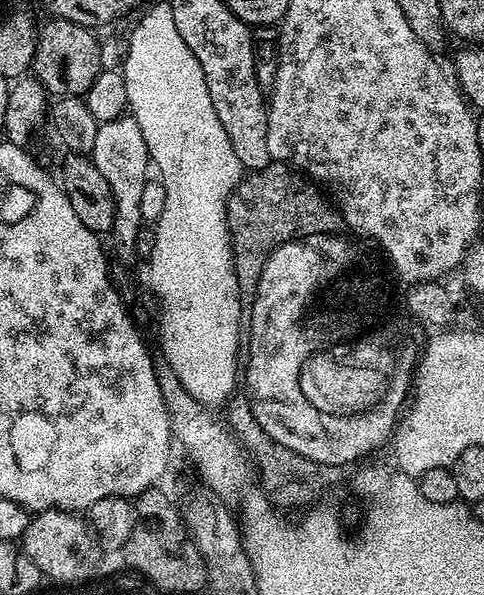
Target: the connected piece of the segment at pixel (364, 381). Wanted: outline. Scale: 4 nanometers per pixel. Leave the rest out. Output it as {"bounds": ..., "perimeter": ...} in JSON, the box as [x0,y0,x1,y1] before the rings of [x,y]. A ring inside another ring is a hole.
{"bounds":[296,351,388,421],"perimeter":[[[317,351],[317,357],[311,363],[301,365],[301,377],[296,378],[296,387],[301,393],[305,393],[307,407],[311,407],[321,417],[331,418],[333,413],[341,413],[341,421],[371,415],[375,406],[383,402],[388,383],[388,373],[373,373],[369,365],[360,365],[359,369],[347,369],[341,367],[333,357],[323,355],[321,351]],[[307,371],[311,371],[311,375],[307,375]]]}

